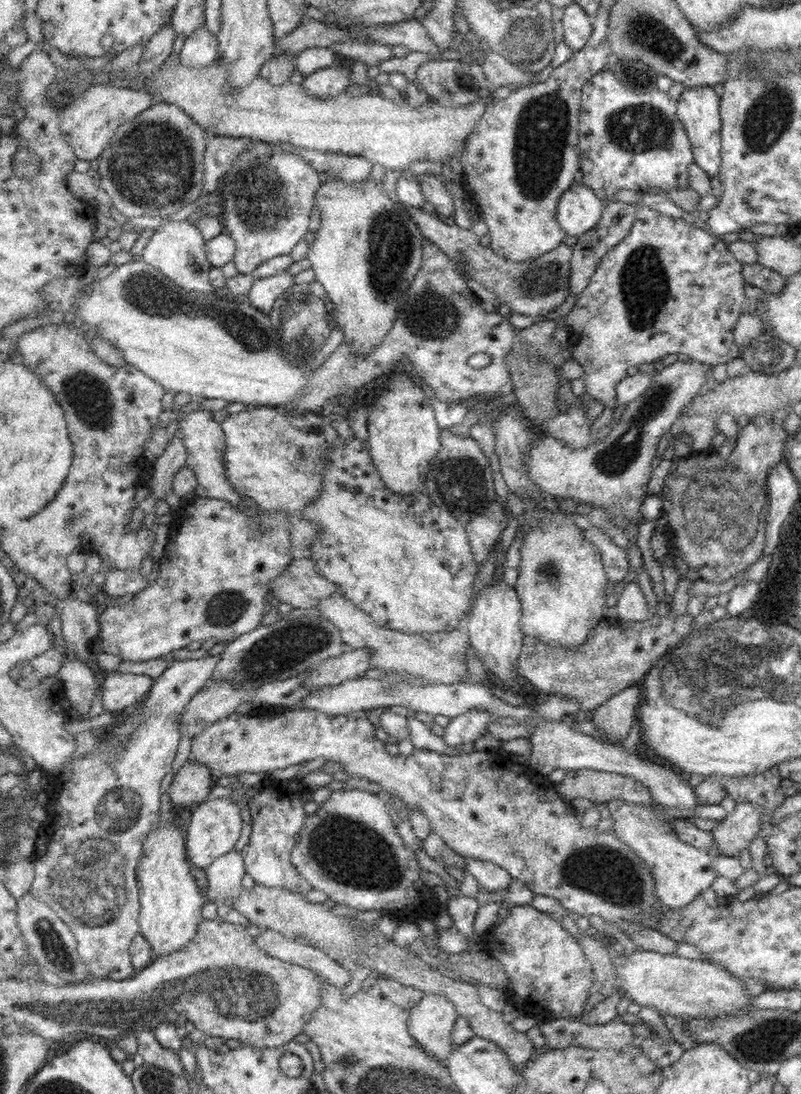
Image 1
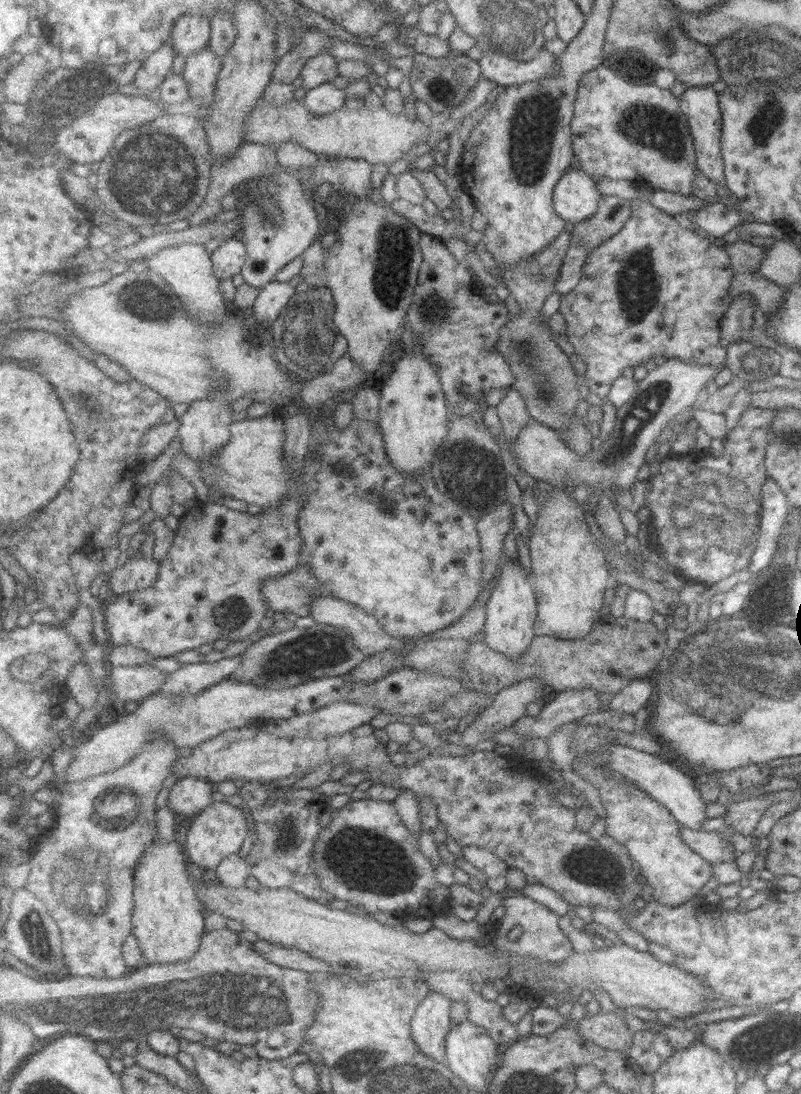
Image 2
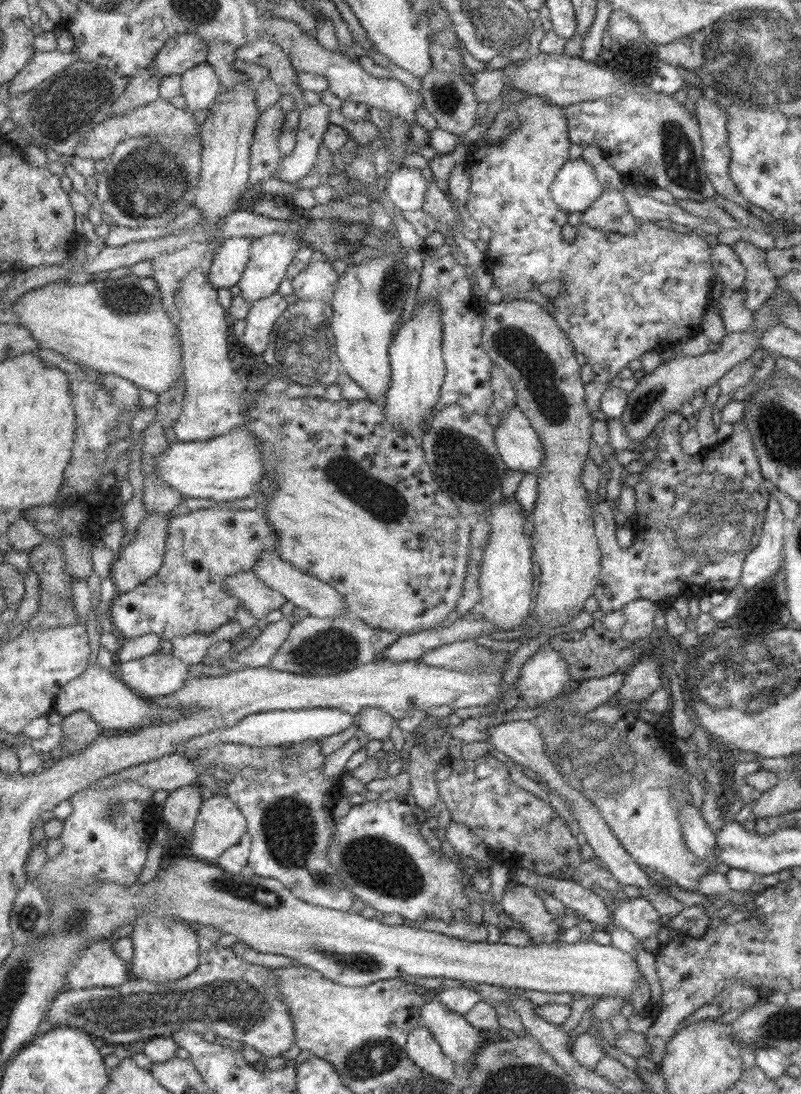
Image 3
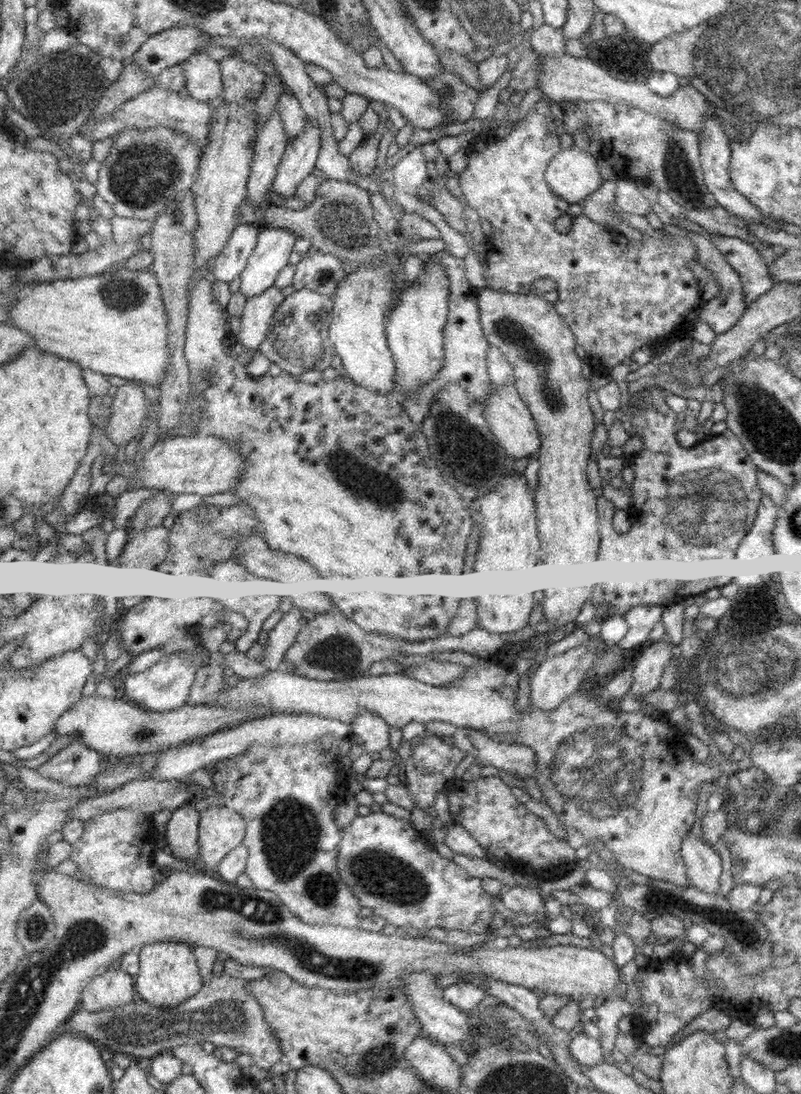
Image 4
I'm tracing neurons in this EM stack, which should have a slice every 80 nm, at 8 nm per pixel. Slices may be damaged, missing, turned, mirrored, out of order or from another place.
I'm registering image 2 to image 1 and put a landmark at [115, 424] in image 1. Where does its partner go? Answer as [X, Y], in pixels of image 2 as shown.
[118, 429]

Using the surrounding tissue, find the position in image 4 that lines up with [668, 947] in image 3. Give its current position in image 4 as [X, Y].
[664, 963]

